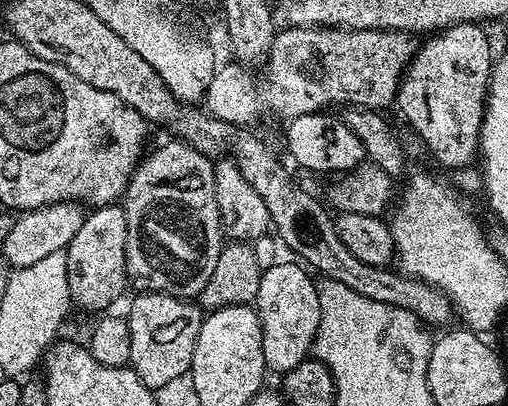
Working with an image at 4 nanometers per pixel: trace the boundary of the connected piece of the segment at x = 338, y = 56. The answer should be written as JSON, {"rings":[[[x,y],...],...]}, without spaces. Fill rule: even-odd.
{"rings":[[[288,26],[281,29],[272,41],[272,46],[268,50],[266,61],[263,63],[264,75],[259,78],[256,74],[251,74],[247,65],[241,64],[235,60],[229,61],[229,66],[224,66],[212,79],[209,77],[208,91],[204,94],[203,109],[220,120],[226,120],[235,126],[245,128],[251,127],[255,118],[260,118],[263,114],[277,114],[283,120],[291,120],[298,116],[306,116],[307,114],[315,114],[317,112],[327,111],[328,106],[340,106],[339,108],[359,108],[361,110],[379,110],[383,111],[384,106],[391,107],[396,101],[396,93],[400,91],[400,81],[404,78],[404,73],[408,71],[408,65],[412,62],[418,49],[418,42],[415,37],[407,30],[345,30],[343,26]]]}

